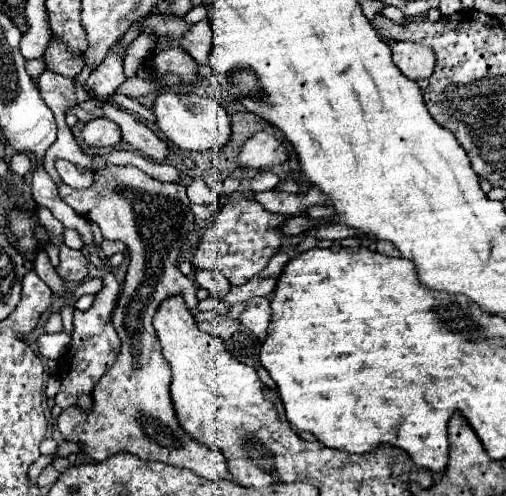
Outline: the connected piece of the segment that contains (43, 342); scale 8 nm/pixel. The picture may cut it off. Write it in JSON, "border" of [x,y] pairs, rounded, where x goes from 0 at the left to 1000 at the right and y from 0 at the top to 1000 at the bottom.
{"border":[[[117,667],[117,671],[85,671],[73,688],[77,712],[93,724],[117,724],[136,700],[140,700],[140,671]]]}

